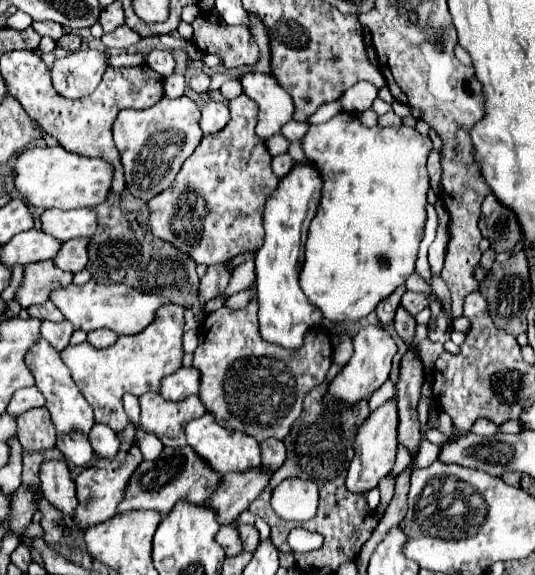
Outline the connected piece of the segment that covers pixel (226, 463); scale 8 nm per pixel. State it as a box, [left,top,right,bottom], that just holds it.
[186,412,260,474]

